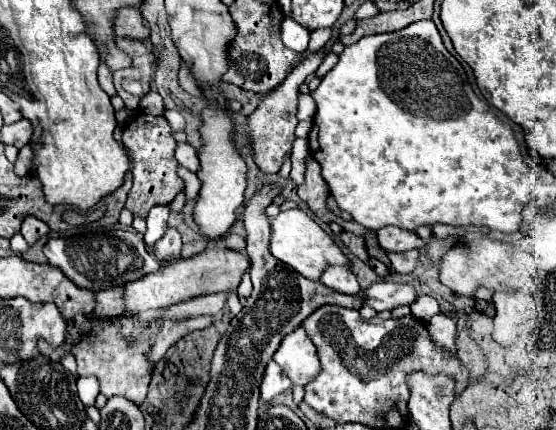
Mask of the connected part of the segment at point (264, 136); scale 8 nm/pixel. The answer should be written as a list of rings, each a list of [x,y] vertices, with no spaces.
[[[320,48],[314,54],[308,54],[300,66],[296,70],[292,70],[288,74],[288,78],[274,90],[270,92],[260,104],[258,108],[250,114],[250,126],[248,126],[248,134],[250,134],[250,144],[254,150],[254,160],[260,166],[260,170],[264,172],[278,172],[282,162],[284,162],[284,154],[292,150],[292,142],[294,142],[294,128],[298,124],[296,120],[296,106],[298,106],[298,86],[306,80],[308,74],[316,72],[316,68],[320,66],[324,54],[328,50]]]

